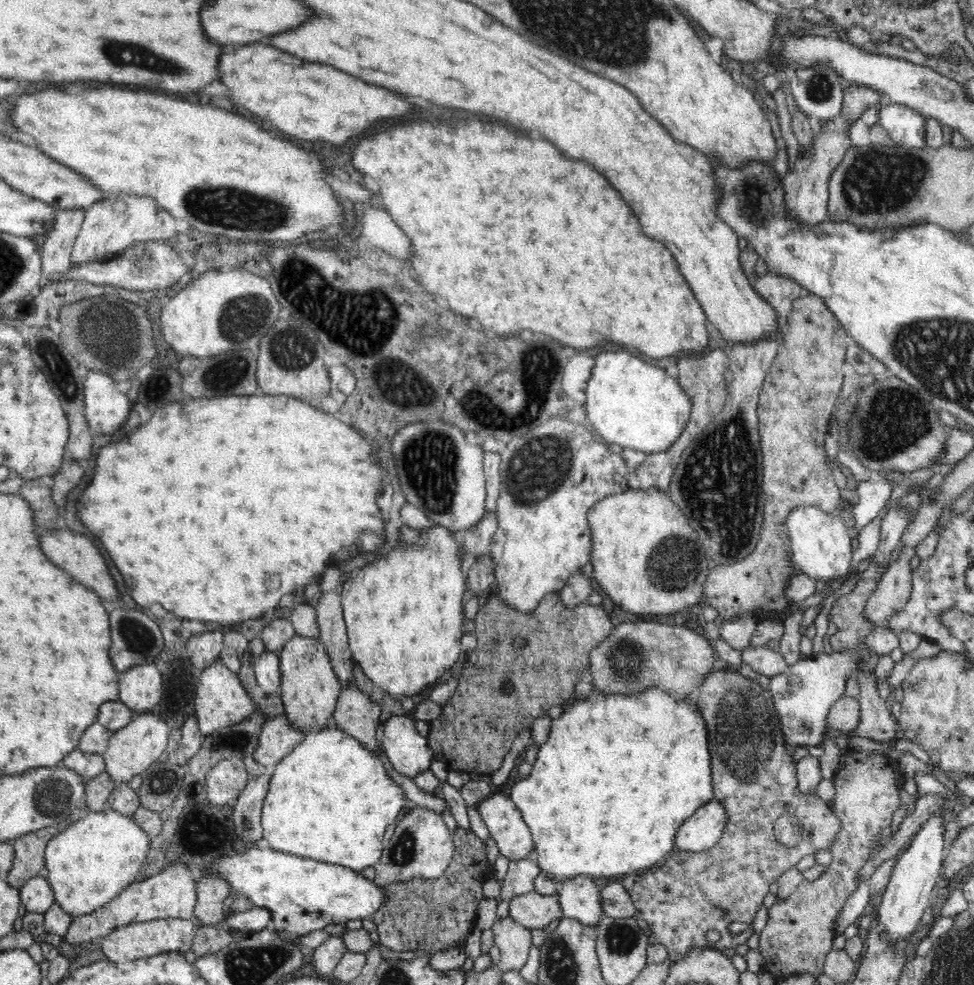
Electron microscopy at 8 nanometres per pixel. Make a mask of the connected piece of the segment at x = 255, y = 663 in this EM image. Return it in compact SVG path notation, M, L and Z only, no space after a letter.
M264 651L252 657L252 672L255 674L257 686L268 695L280 691L280 657L277 651Z

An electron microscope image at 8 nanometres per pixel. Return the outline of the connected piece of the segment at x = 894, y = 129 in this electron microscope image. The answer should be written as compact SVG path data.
M896 103L879 106L878 118L896 146L924 150L926 143L925 118L918 112Z

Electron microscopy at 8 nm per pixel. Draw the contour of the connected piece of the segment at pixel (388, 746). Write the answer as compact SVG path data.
M407 715L391 716L384 723L384 737L380 741L394 770L411 778L428 770L430 764L432 764L432 759L434 759L434 753L428 744L427 738L418 733L414 723L415 721Z

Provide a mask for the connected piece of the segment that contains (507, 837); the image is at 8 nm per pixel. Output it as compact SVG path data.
M496 793L478 802L476 808L496 841L499 854L510 861L532 857L535 850L532 833L508 794Z

